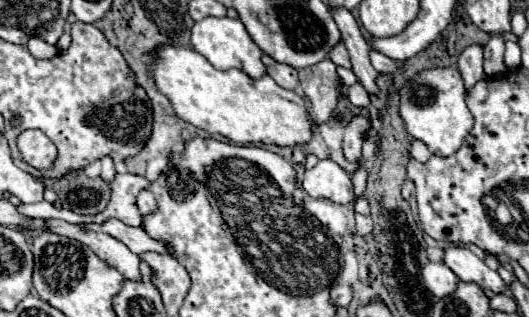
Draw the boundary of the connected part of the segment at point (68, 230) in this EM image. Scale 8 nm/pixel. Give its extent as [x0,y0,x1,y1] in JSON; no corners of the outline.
[48,220,140,282]

